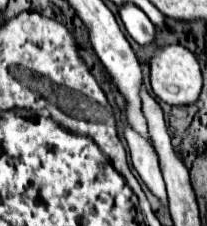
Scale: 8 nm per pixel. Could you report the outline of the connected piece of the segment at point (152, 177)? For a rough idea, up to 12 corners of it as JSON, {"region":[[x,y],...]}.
{"region":[[119,91],[115,101],[125,123],[131,163],[149,191],[167,207],[165,181],[147,139],[131,129]]}

